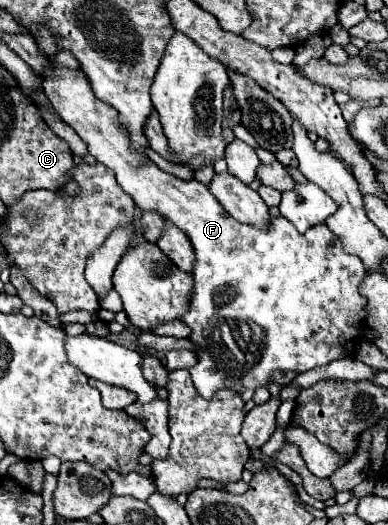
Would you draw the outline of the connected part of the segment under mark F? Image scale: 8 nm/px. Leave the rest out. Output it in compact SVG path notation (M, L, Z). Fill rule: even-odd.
M42 28L36 36L38 48L52 60L52 66L44 72L44 92L50 98L58 116L76 130L76 134L88 144L88 152L116 174L118 184L142 210L154 210L170 218L180 230L190 238L196 260L192 266L194 288L190 292L188 312L182 314L182 322L192 330L190 342L196 346L198 364L190 368L192 382L196 390L210 398L214 392L228 388L232 392L244 394L246 390L268 388L272 384L274 372L308 372L312 368L324 366L340 356L354 356L360 340L358 326L364 322L366 298L358 292L366 268L358 256L344 252L342 240L330 232L326 224L310 228L306 234L298 234L290 220L284 216L272 218L268 228L254 228L252 224L242 224L228 216L222 204L210 194L208 186L190 180L184 182L172 174L162 172L146 156L134 156L128 150L128 132L118 122L118 112L106 102L92 94L88 78L82 70L66 70L54 62L58 52L54 38Z

